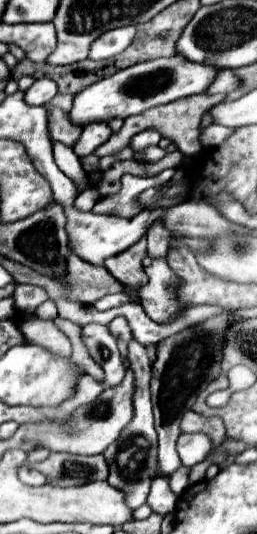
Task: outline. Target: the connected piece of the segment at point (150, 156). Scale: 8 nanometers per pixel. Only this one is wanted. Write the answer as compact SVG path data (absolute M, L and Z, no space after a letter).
M171 143L168 148L162 149L158 145L146 148L142 152L142 159L145 162L156 162L163 158L167 153L175 151L176 145Z

